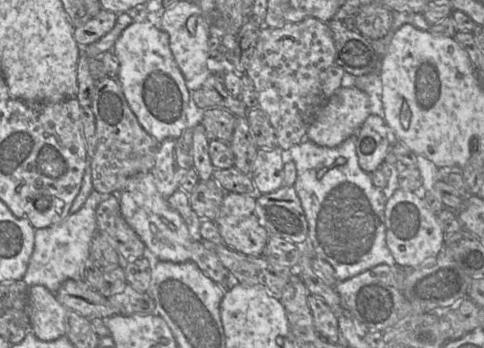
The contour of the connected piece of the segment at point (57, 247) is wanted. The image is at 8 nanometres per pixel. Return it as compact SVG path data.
M93 189L77 212L70 213L52 226L35 229L33 252L22 278L28 287L42 285L55 294L61 284L68 279L83 280L91 241L97 233L96 209L101 201L102 194Z

